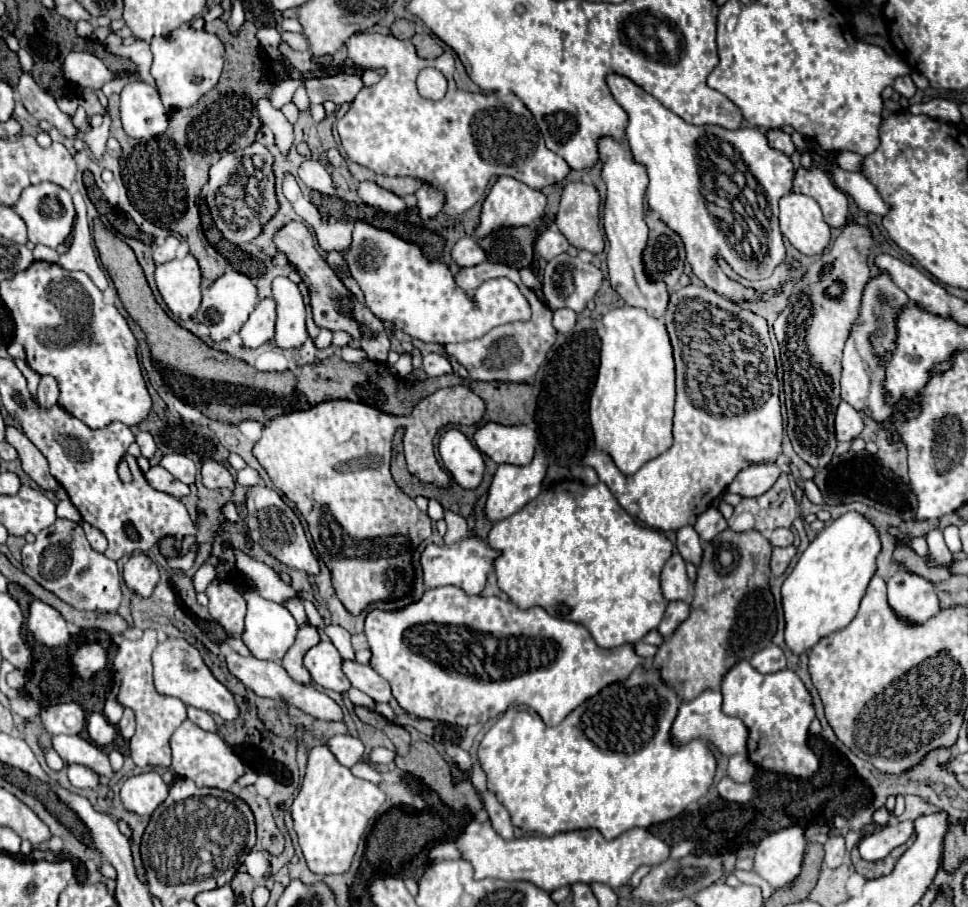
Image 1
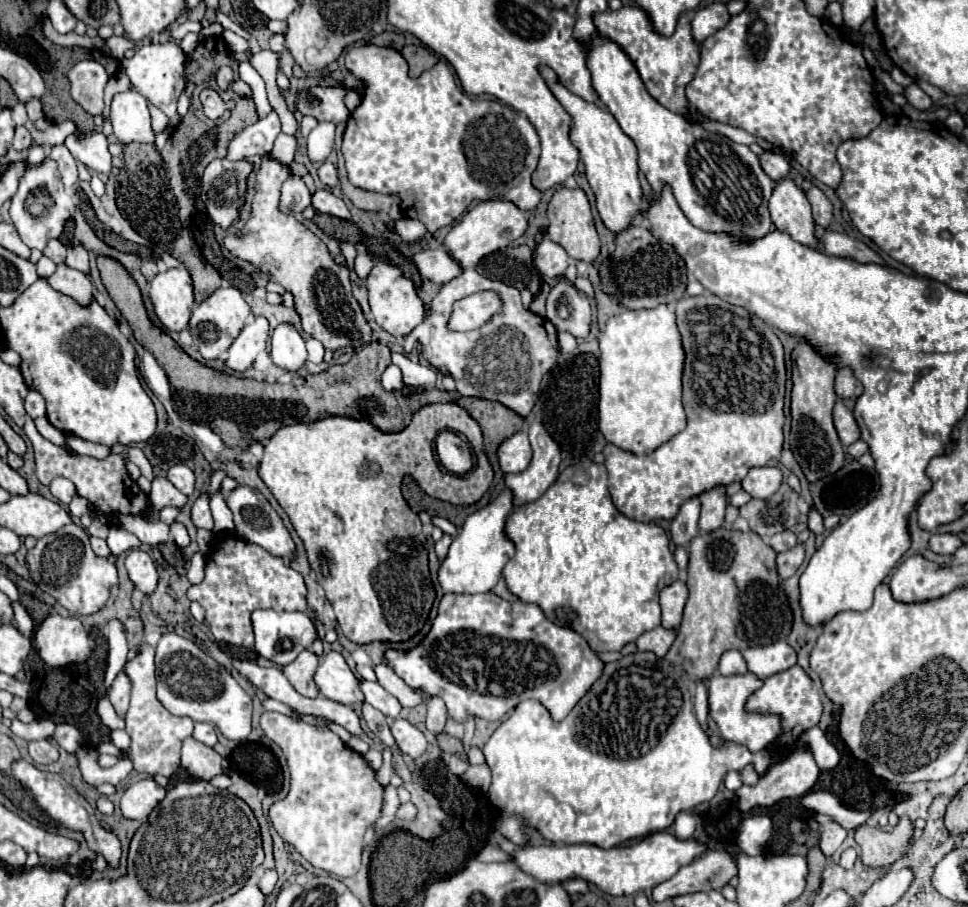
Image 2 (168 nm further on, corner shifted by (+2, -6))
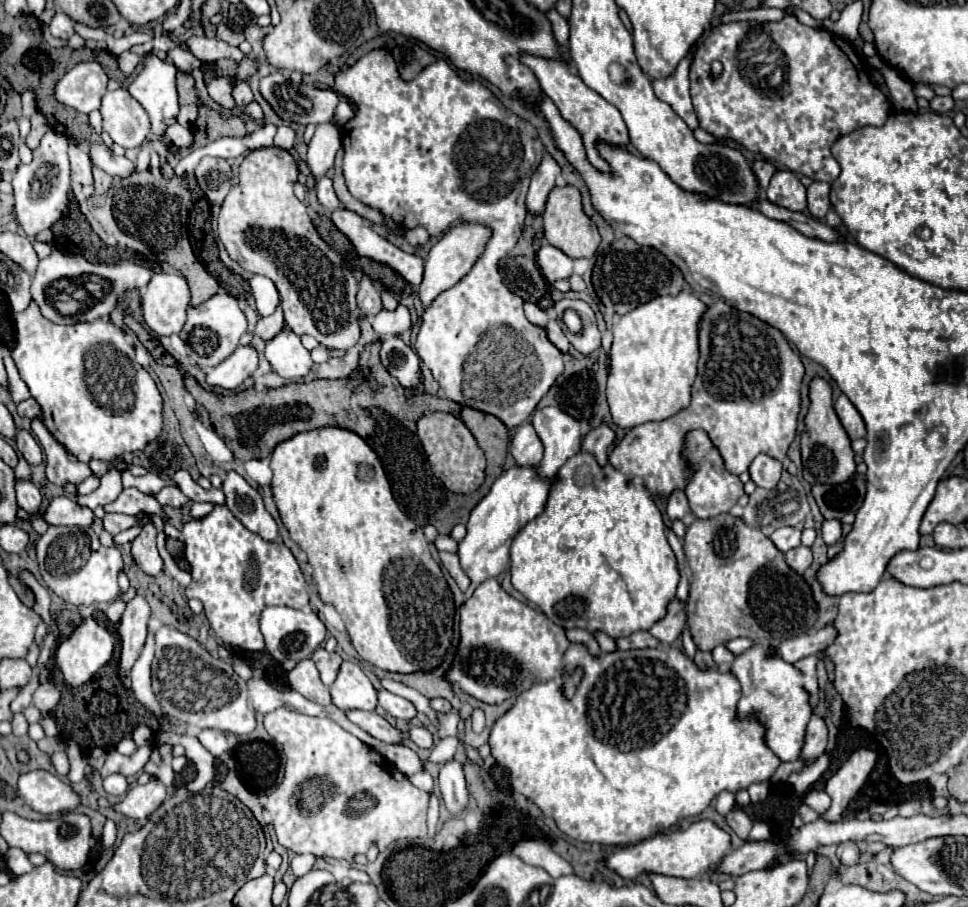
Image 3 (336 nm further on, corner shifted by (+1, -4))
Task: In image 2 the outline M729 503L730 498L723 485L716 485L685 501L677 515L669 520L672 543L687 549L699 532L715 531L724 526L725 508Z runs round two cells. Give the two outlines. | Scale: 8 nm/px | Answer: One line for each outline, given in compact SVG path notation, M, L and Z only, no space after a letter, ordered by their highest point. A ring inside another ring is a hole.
M716 485L698 496L700 501L700 516L698 528L700 532L715 531L725 524L725 511L730 503L726 486Z
M692 497L685 501L677 515L669 520L672 543L687 549L691 539L700 532L698 528L699 516L700 501L698 497Z

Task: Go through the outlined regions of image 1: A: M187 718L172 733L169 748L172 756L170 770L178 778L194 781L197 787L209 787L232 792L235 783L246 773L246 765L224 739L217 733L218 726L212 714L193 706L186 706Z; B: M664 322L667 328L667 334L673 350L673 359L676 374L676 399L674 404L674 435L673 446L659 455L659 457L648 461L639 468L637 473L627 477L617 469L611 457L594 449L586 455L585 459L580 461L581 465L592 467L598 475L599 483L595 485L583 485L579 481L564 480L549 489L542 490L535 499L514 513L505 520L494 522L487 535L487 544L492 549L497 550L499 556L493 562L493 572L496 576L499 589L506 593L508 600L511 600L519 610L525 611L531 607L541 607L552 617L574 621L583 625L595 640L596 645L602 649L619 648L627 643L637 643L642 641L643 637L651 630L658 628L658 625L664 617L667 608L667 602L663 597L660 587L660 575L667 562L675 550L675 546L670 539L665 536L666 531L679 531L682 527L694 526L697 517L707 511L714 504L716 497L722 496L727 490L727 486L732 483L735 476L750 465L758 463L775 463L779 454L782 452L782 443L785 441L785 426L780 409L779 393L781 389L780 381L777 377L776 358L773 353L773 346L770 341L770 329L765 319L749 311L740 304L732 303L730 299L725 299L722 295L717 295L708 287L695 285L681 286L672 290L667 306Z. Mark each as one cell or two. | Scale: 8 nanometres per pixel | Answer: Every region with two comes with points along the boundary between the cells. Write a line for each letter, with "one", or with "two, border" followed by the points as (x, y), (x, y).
A: two, border (187, 718), (206, 730), (216, 731)
B: two, border (600, 482), (608, 488), (616, 500), (632, 516), (645, 525), (663, 532)

